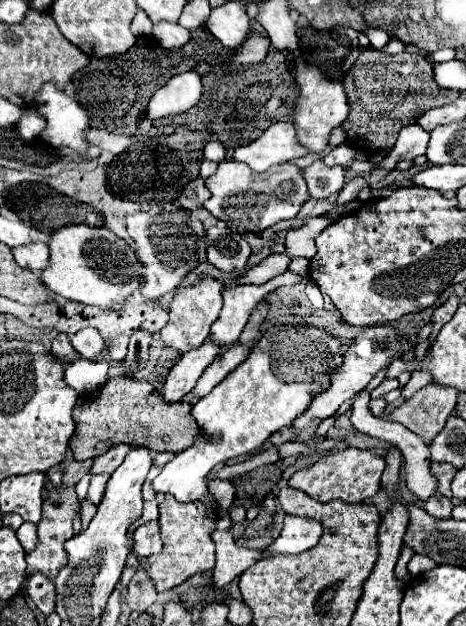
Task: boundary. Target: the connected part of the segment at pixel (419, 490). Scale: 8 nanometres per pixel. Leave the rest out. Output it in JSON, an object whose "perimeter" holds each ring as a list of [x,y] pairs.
{"perimeter":[[[361,396],[353,402],[351,406],[351,424],[359,430],[359,432],[365,432],[373,438],[379,438],[381,442],[387,442],[387,444],[393,444],[397,446],[403,456],[405,456],[405,474],[407,474],[407,488],[419,498],[419,500],[429,500],[437,488],[439,488],[439,482],[437,478],[431,474],[431,460],[429,460],[429,446],[417,436],[413,434],[411,430],[407,430],[405,426],[397,424],[397,422],[389,422],[389,420],[383,420],[383,418],[375,418],[371,412],[369,412],[369,396]]]}

